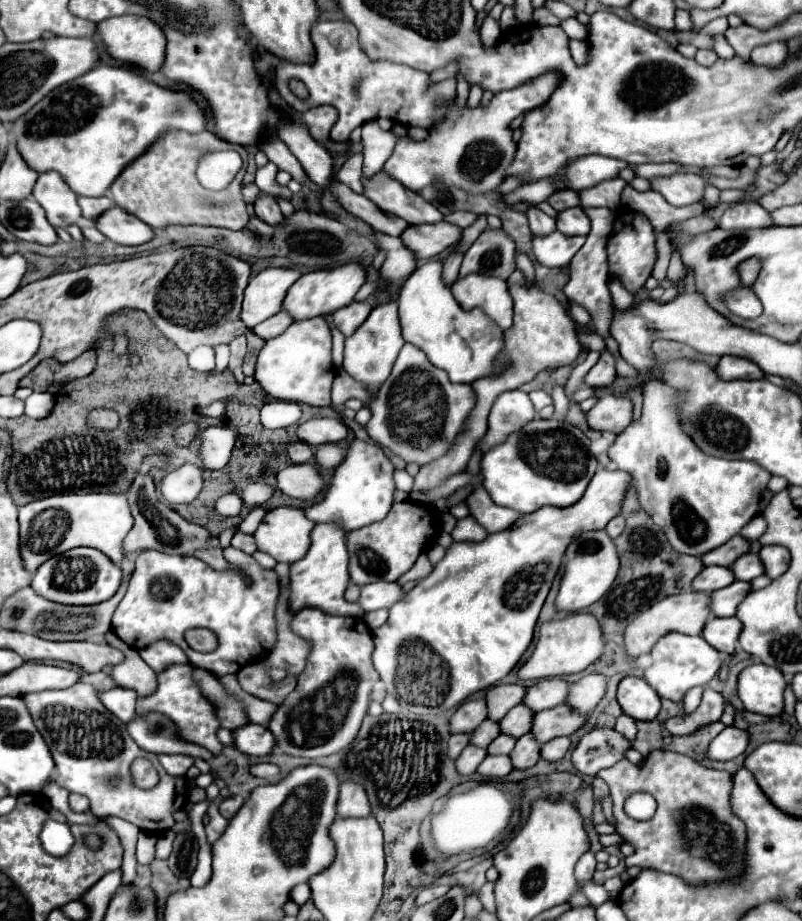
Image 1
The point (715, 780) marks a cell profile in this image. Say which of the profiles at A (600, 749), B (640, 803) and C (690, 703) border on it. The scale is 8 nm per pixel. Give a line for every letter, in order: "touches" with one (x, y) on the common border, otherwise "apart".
A: touches (609, 767)
B: touches (637, 818)
C: apart

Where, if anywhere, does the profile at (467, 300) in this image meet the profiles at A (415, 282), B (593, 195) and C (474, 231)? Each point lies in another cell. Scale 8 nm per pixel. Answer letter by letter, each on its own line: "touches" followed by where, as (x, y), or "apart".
A: touches (476, 307)
B: apart
C: apart

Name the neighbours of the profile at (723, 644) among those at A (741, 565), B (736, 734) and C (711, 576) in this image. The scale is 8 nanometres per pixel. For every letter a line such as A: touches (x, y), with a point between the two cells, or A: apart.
A: apart
B: apart
C: apart

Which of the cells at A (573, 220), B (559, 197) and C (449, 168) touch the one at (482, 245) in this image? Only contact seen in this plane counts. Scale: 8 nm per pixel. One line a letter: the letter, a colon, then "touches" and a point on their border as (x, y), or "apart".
A: apart
B: apart
C: apart

